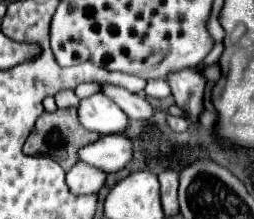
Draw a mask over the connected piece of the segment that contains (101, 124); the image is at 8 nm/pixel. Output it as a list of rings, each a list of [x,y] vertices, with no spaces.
[[[103,93],[81,99],[77,113],[85,129],[97,131],[101,135],[123,133],[129,127],[129,117]]]

